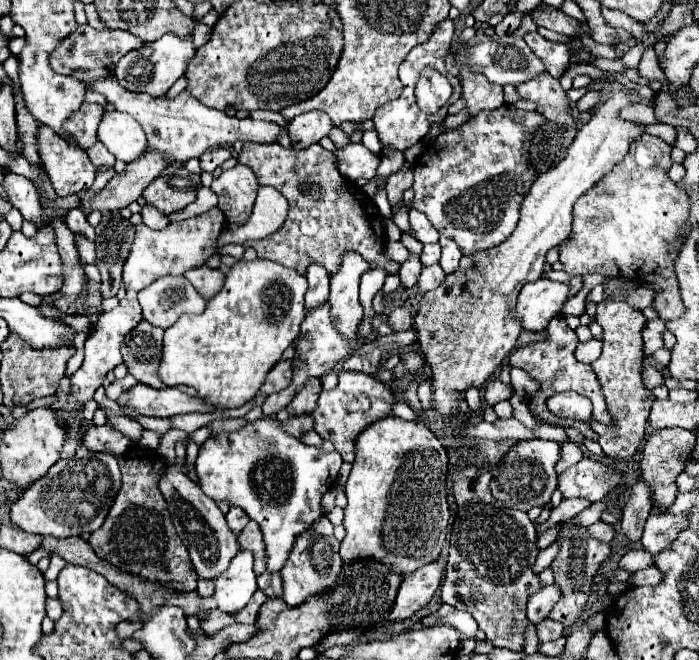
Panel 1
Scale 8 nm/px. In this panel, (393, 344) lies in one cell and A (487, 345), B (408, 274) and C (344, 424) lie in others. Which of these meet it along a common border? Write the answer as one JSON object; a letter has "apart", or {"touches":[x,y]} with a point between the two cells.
{"A":{"touches":[415,332]},"B":"apart","C":{"touches":[360,371]}}

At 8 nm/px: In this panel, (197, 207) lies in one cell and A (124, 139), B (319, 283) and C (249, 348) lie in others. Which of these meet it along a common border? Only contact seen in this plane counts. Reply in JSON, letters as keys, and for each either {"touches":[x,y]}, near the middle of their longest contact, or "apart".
{"A":"apart","B":"apart","C":"apart"}

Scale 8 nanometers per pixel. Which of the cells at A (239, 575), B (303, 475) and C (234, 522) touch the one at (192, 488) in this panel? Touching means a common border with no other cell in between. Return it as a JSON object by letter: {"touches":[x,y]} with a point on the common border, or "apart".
{"A":{"touches":[228,564]},"B":{"touches":[205,493]},"C":{"touches":[229,527]}}

